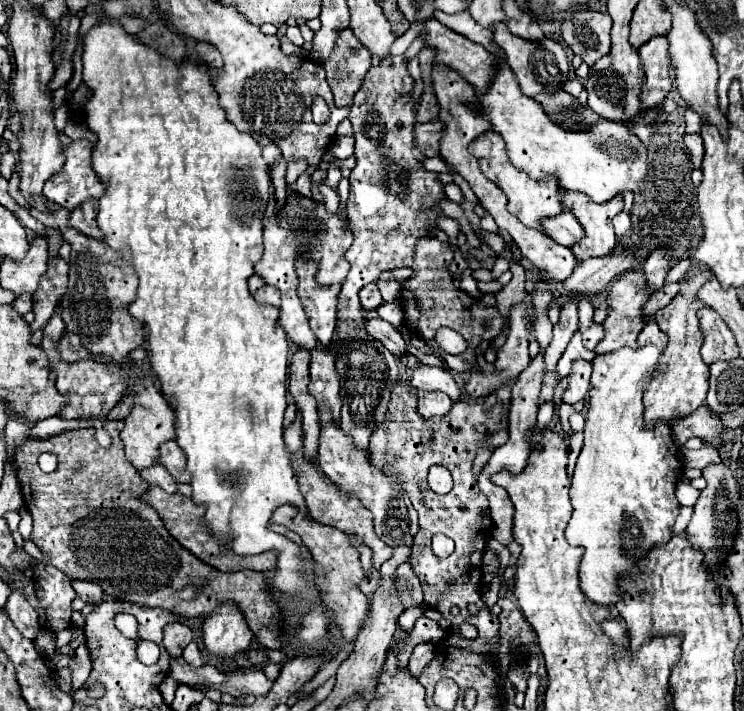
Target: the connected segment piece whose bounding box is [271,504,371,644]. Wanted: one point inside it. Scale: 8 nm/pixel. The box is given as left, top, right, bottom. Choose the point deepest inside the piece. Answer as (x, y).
(330, 547)

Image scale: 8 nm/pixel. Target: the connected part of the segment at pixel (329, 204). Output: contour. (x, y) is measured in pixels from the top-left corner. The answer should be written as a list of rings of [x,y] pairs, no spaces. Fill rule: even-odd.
[[[323,182],[323,184],[319,186],[319,192],[321,192],[321,196],[323,196],[323,204],[325,204],[327,212],[337,212],[337,208],[339,208],[339,194],[337,194],[337,190],[331,188],[331,186],[327,186],[327,184]]]

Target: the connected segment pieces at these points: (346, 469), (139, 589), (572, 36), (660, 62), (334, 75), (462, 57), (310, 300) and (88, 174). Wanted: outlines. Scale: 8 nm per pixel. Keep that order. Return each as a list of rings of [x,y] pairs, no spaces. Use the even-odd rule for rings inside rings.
[[[319,408],[319,420],[321,420],[321,438],[319,438],[319,466],[325,472],[325,476],[343,492],[349,496],[355,496],[361,500],[365,508],[373,512],[373,526],[375,534],[389,546],[411,546],[413,536],[419,530],[417,526],[417,512],[413,510],[407,494],[399,488],[399,484],[387,476],[385,472],[379,472],[369,464],[369,452],[359,452],[353,448],[351,438],[343,434],[343,430],[337,424],[331,424],[327,420],[327,412]]]
[[[111,420],[105,422],[105,430],[111,436],[111,448],[101,448],[95,438],[95,428],[79,428],[71,432],[63,432],[45,440],[27,438],[25,442],[15,446],[11,460],[17,468],[17,480],[23,492],[25,508],[33,516],[33,544],[43,552],[45,562],[59,568],[71,580],[87,580],[95,582],[103,588],[103,592],[115,600],[125,600],[131,604],[139,604],[145,608],[163,608],[181,618],[207,618],[219,604],[235,602],[243,612],[253,636],[265,648],[279,650],[279,608],[269,598],[267,590],[267,576],[253,570],[239,570],[239,572],[219,572],[209,564],[195,558],[187,548],[183,548],[163,526],[159,514],[149,506],[143,504],[141,496],[149,486],[139,478],[135,466],[127,460],[123,442],[119,438],[123,422]],[[43,452],[53,452],[59,460],[57,470],[45,474],[37,460]]]
[[[579,10],[563,20],[561,34],[573,54],[581,54],[583,62],[593,66],[597,58],[611,50],[611,26],[613,20],[609,14]]]
[[[655,36],[639,48],[641,64],[645,70],[643,84],[643,108],[653,108],[663,102],[671,90],[671,74],[667,60],[667,38]]]
[[[345,28],[323,66],[327,70],[327,84],[335,96],[335,106],[351,106],[355,92],[371,68],[371,54],[359,44],[351,28]]]
[[[433,16],[423,22],[423,30],[419,38],[425,42],[427,48],[435,50],[433,66],[439,64],[439,66],[447,66],[453,72],[459,72],[459,76],[465,78],[477,92],[483,92],[483,88],[487,88],[487,80],[491,80],[491,54],[481,44],[475,44],[469,38],[453,32],[451,28],[443,26]]]
[[[299,264],[299,298],[303,306],[307,306],[307,314],[311,316],[311,328],[323,348],[329,348],[331,336],[335,332],[335,316],[337,316],[337,294],[339,286],[319,288],[315,284],[315,264]]]
[[[75,140],[63,148],[65,164],[43,188],[43,196],[49,202],[73,210],[87,198],[103,196],[103,182],[91,168],[91,150],[93,144],[89,140]]]

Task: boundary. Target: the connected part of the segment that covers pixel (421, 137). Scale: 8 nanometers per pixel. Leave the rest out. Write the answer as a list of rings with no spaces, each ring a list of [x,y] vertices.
[[[425,122],[415,126],[415,146],[425,154],[425,156],[437,156],[439,150],[439,140],[441,140],[441,130],[443,124],[437,122]]]

